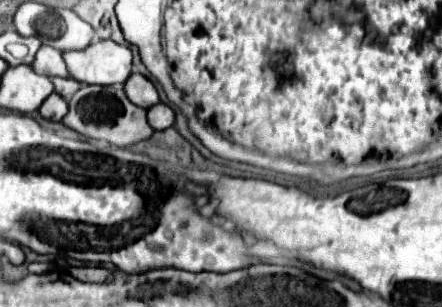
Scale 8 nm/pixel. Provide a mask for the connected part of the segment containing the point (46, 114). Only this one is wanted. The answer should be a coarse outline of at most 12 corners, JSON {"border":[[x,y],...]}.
{"border":[[52,93],[40,107],[40,115],[62,121],[68,103]]}

